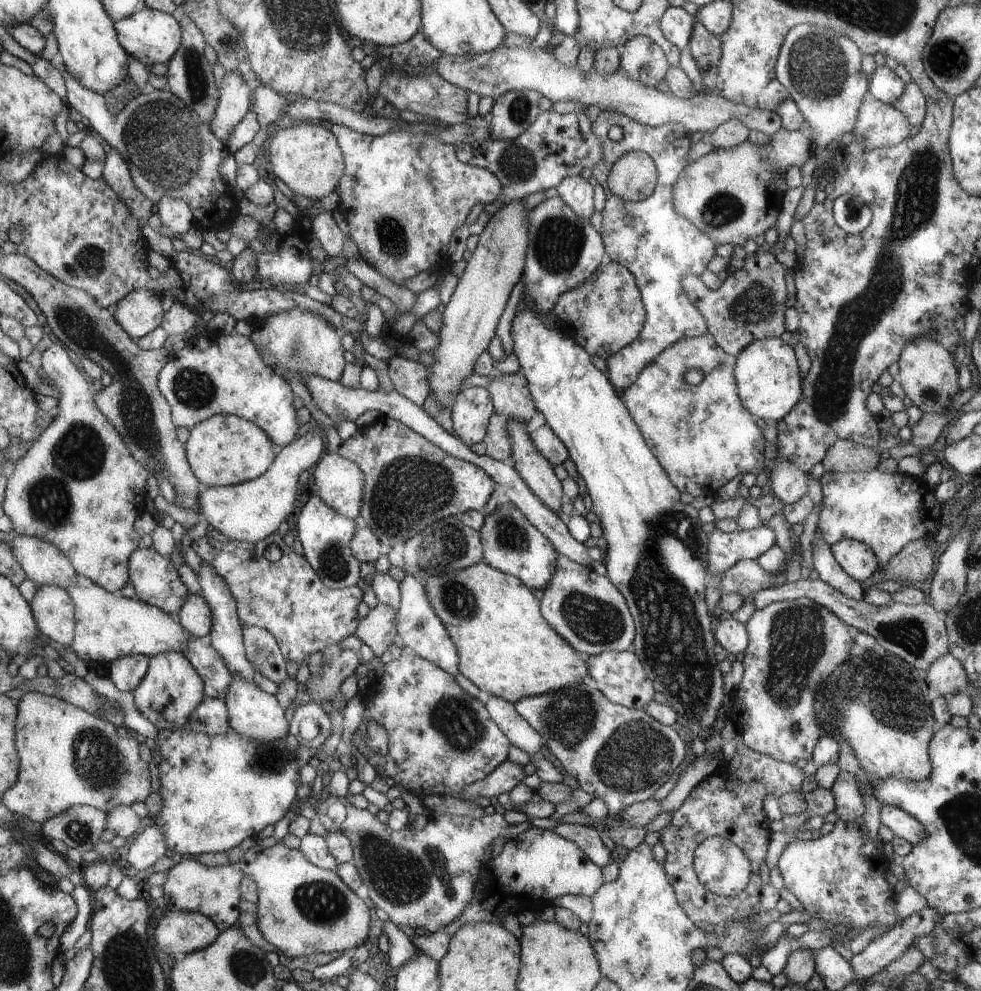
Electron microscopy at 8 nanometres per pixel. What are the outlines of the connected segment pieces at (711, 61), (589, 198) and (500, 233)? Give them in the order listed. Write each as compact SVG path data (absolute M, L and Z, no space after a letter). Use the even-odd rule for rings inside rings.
M698 20L694 22L694 30L690 36L689 48L700 72L714 68L722 58L722 44L719 37L710 34Z
M580 176L566 177L556 187L558 197L580 218L590 223L590 218L594 214L594 191L593 186Z
M522 200L520 202L507 202L492 214L488 226L480 234L478 245L472 253L472 257L467 261L467 266L458 280L450 301L446 304L442 318L442 328L438 332L438 346L432 350L434 363L428 369L428 384L431 386L431 394L435 397L440 408L451 409L456 402L456 396L466 389L464 384L468 377L474 372L476 362L479 361L480 354L484 354L494 340L494 330L496 324L508 304L510 292L516 286L516 282L523 278L524 266L526 265L526 248L528 248L528 210L524 208Z

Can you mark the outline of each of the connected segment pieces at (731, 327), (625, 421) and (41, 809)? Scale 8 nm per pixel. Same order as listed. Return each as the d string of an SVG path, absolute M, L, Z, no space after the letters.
M760 247L746 257L743 267L728 274L717 290L710 290L699 275L682 276L681 287L690 302L700 310L708 333L728 354L737 356L752 341L761 338L780 338L785 332L784 312L789 308L785 276L787 268L770 251Z
M520 303L512 320L513 352L528 382L536 410L544 415L545 424L568 447L570 457L586 482L593 512L602 528L601 537L608 544L603 560L606 576L626 599L634 619L636 634L631 650L642 660L655 689L666 696L666 705L675 710L677 722L684 729L692 728L696 736L704 738L706 732L714 730L718 716L716 712L722 708L722 698L726 694L725 687L722 688L722 672L718 670L712 652L712 616L704 598L709 534L702 530L692 505L686 506L680 502L678 488L648 448L619 391L612 386L611 379L592 364L591 354L583 346L553 327L550 319Z
M25 692L20 698L19 702L20 716L17 724L17 746L20 752L20 776L19 781L14 788L8 790L3 795L3 803L11 810L17 818L26 816L33 822L45 823L48 819L56 817L59 814L66 813L68 809L73 806L88 805L94 808L98 808L105 813L114 810L116 806L128 805L136 802L144 802L146 796L150 795L150 772L148 772L148 764L140 760L140 754L138 754L138 748L142 748L142 744L138 746L136 737L127 738L118 735L117 727L112 722L106 722L104 718L94 716L81 708L75 707L73 704L66 702L65 700L42 694L41 692Z

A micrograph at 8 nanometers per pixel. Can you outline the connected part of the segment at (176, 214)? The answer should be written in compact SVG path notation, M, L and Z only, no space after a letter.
M161 198L155 205L154 213L158 214L162 222L161 229L172 236L186 234L194 226L192 210L184 200Z

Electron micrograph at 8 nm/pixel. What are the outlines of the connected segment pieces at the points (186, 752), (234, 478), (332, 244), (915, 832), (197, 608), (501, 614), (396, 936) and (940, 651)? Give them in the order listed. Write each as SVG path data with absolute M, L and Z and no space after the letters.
M186 723L180 730L159 730L158 751L163 756L159 763L160 796L164 806L160 813L151 817L164 834L171 852L181 856L200 856L206 852L227 852L246 838L254 839L268 824L276 824L284 812L294 804L300 768L296 752L288 750L284 740L258 742L236 734L232 727L226 734L208 736L194 732Z
M217 414L194 426L185 443L187 461L202 486L225 487L252 480L267 472L275 462L272 439L255 422Z
M324 210L312 220L312 231L318 238L327 257L337 256L346 244L346 236L332 218L332 212Z
M886 805L881 808L880 824L890 828L895 836L907 840L913 846L918 846L926 834L918 820L895 805Z
M190 594L179 612L179 623L189 635L204 637L211 633L214 620L210 604L202 596Z
M482 562L464 570L429 576L425 588L434 612L456 646L460 658L460 673L480 688L482 693L516 704L522 698L568 690L570 686L576 686L590 678L586 658L560 634L556 634L556 630L540 614L538 600L519 578L494 570L492 566Z
M383 917L383 921L382 934L387 935L389 942L388 962L390 962L393 972L396 972L400 966L408 964L418 952L416 952L415 943L408 938L398 925L385 917Z
M800 579L795 582L787 581L780 588L767 588L758 591L754 598L756 609L764 608L768 604L776 601L796 600L797 598L807 598L812 602L817 602L818 606L829 608L838 618L844 621L846 626L851 626L855 632L866 632L877 640L878 644L887 653L901 658L912 668L927 671L934 660L949 653L949 636L942 612L936 612L934 607L926 602L924 604L905 605L902 603L888 604L882 608L870 606L862 600L850 600L838 590L834 590L821 579L812 580Z

